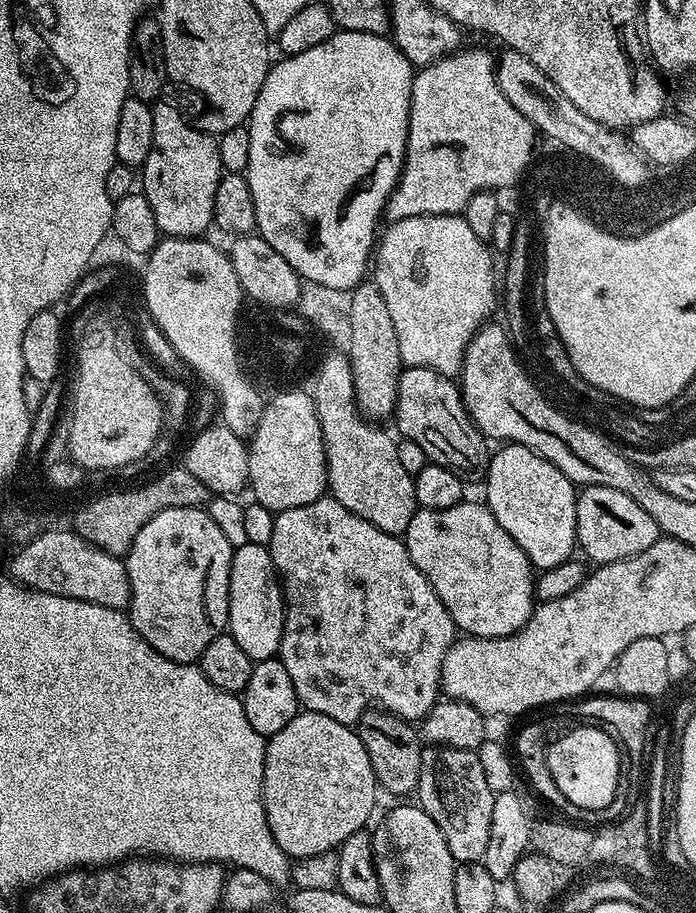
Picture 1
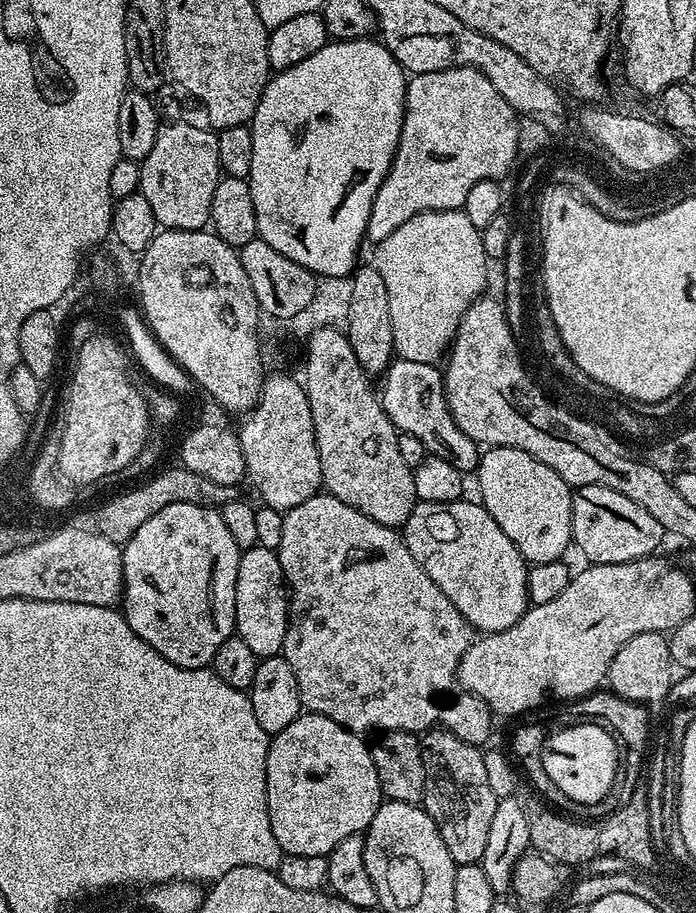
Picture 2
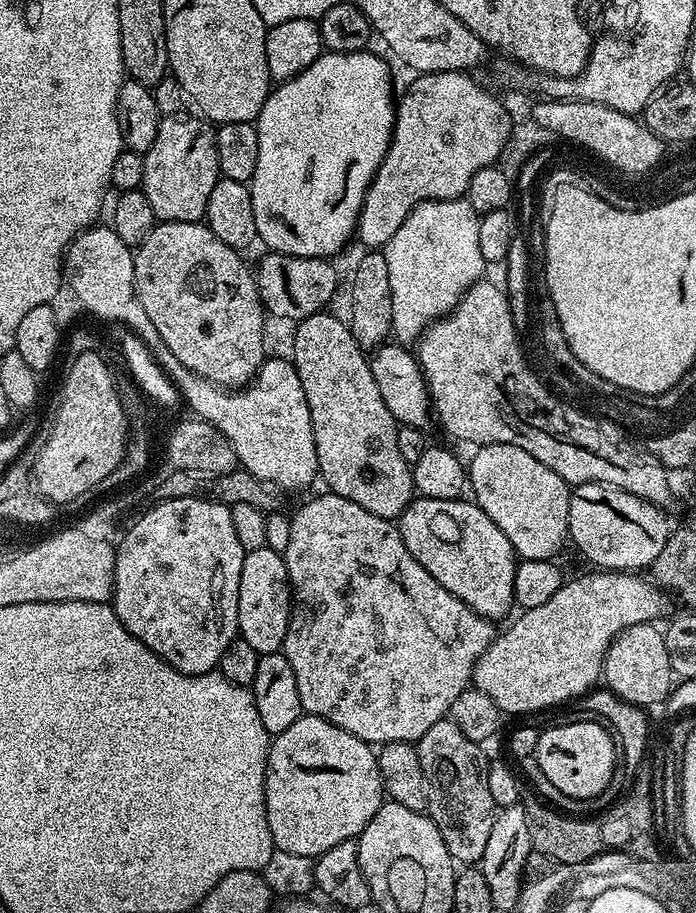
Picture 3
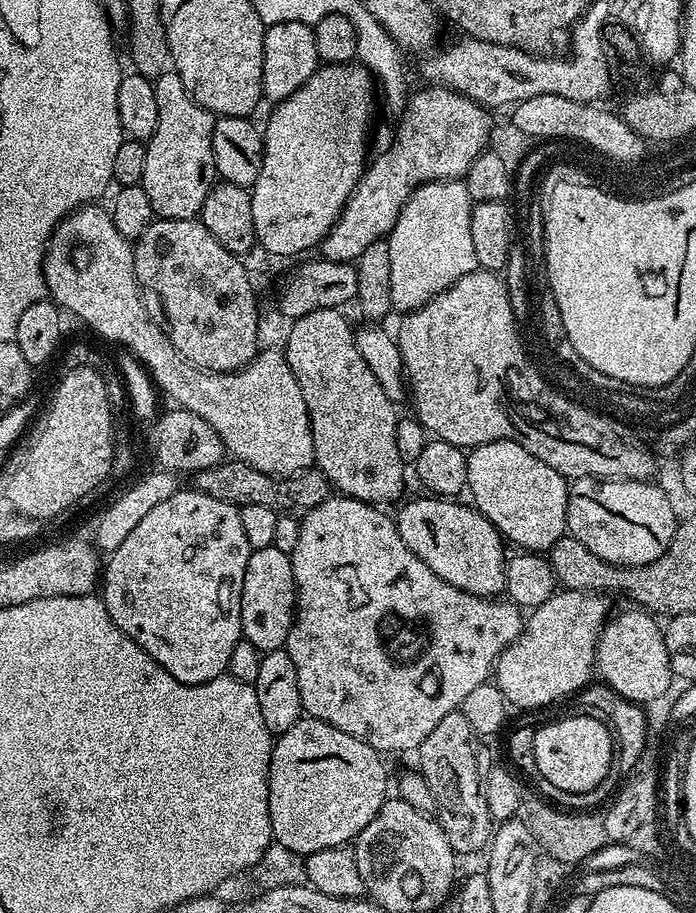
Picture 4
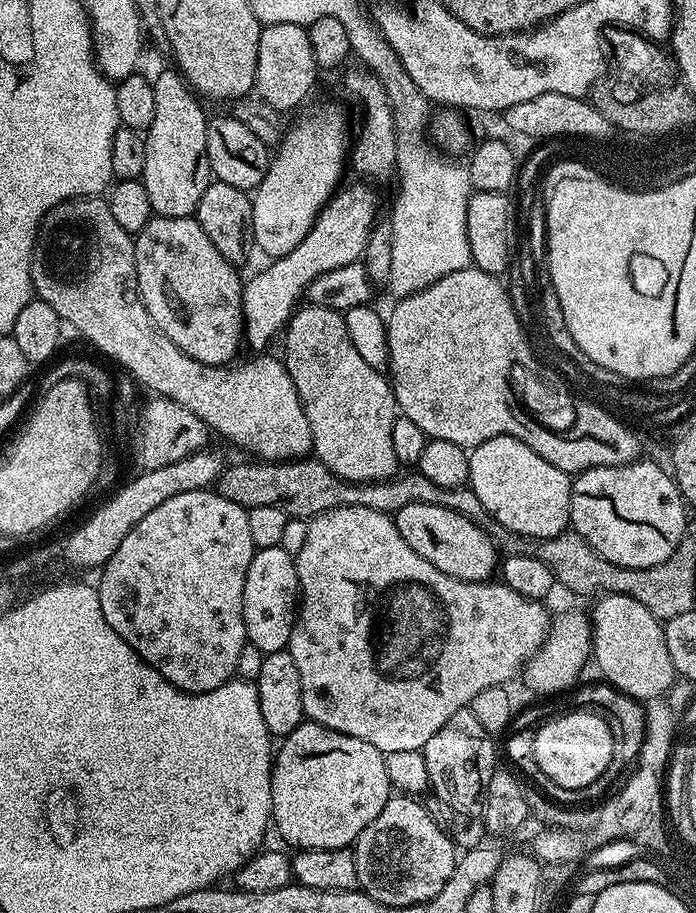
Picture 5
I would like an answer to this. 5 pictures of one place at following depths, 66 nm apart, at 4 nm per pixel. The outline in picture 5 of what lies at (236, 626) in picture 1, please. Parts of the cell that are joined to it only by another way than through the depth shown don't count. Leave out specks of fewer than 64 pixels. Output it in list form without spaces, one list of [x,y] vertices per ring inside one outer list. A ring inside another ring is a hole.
[[[282,547],[257,548],[250,562],[250,570],[246,570],[246,586],[242,590],[247,643],[258,646],[258,650],[266,654],[285,651],[292,628],[296,625],[299,595],[300,583],[294,557]]]

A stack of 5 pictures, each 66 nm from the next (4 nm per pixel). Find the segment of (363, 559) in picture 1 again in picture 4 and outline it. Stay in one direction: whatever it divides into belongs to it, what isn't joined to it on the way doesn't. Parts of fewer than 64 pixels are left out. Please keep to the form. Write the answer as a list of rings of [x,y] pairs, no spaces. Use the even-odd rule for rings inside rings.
[[[332,494],[318,506],[314,506],[314,510],[310,510],[304,517],[302,517],[300,520],[300,529],[298,530],[298,546],[294,546],[294,550],[290,554],[292,557],[292,569],[294,570],[294,582],[296,583],[297,609],[294,613],[292,629],[288,635],[288,642],[286,645],[286,651],[290,654],[290,662],[294,662],[294,671],[298,674],[298,694],[302,694],[302,706],[304,707],[304,712],[307,713],[311,719],[326,722],[330,726],[334,726],[338,730],[342,730],[346,734],[350,734],[362,742],[366,742],[374,751],[381,754],[387,754],[387,752],[408,752],[411,748],[412,751],[419,749],[422,741],[424,741],[430,734],[430,730],[434,730],[434,726],[438,726],[438,722],[442,722],[442,718],[446,718],[446,714],[450,714],[459,709],[461,702],[466,698],[466,694],[470,694],[477,686],[489,683],[490,677],[493,675],[496,666],[496,659],[499,658],[499,656],[502,655],[502,653],[506,651],[515,640],[520,639],[520,633],[522,631],[521,609],[517,608],[515,604],[505,602],[500,598],[493,599],[489,602],[483,596],[475,596],[466,590],[458,590],[458,586],[450,586],[450,582],[442,582],[442,578],[438,578],[438,574],[434,574],[434,570],[430,570],[430,566],[426,566],[426,562],[422,562],[422,558],[415,556],[406,546],[406,542],[402,542],[402,538],[396,529],[395,519],[393,519],[391,515],[387,516],[384,512],[387,511],[381,510],[377,505],[367,504],[366,502],[355,500],[349,496]]]

